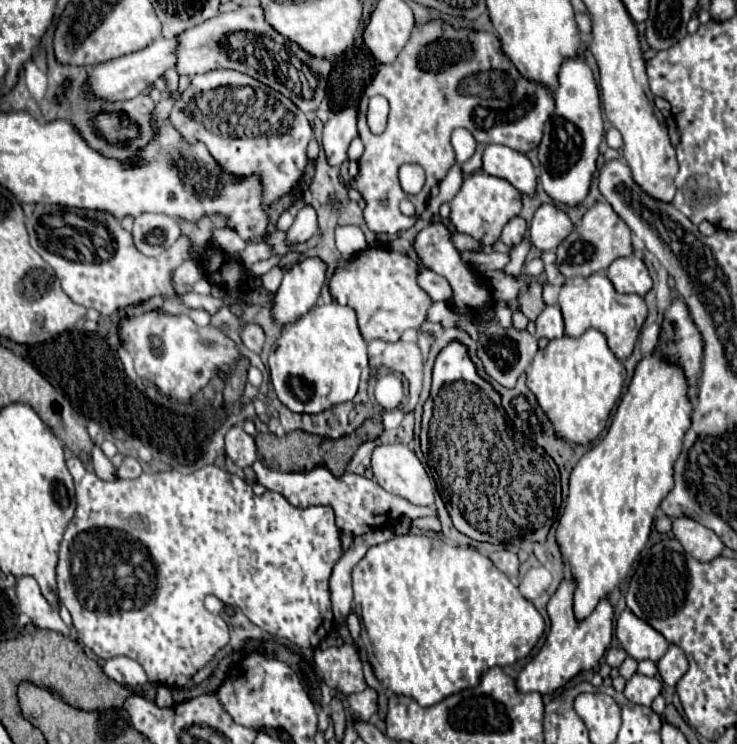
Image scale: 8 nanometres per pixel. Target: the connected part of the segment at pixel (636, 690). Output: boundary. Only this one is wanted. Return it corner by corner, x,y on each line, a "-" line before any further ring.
636,673
632,679
626,681
624,695
632,703
650,705
654,701
654,697
660,695
660,689
662,689
662,683
656,677
644,677
644,675

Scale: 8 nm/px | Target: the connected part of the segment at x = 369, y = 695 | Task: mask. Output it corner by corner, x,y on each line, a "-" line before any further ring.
366,689
362,693
352,693
352,695
348,695
348,701
350,701
352,715
360,721
368,721
378,711
374,689

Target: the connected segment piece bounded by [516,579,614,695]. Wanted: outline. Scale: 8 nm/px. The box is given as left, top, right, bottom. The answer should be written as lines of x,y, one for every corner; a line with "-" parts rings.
566,579
560,583
558,591
548,601
550,633
538,655
516,677
516,687
522,693
552,695
556,689
564,687
578,673
596,669
600,659
604,657
612,641
612,617
614,617
612,605
608,601
600,601
590,617
586,617
584,621
576,621
572,613
572,595
574,595
574,581

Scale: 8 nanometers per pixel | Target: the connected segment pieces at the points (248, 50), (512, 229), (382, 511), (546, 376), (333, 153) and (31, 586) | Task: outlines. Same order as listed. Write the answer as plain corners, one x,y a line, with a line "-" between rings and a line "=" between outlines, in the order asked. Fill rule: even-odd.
240,7
230,13
220,13
180,35
176,71
188,77
212,69
234,69
246,73
270,89
286,95
300,111
314,113
328,91
328,77
332,61
326,57
312,57
288,37
276,33
266,21
260,7
=
518,215
518,217
514,217
512,221
506,223
500,239
502,239
508,247
514,247
514,245
518,245
518,243
524,239
526,229
528,229
528,223
=
254,461
252,465
256,479
260,485
264,485
268,491
280,491
294,507
306,509
312,505
328,505
336,513
336,525
342,533
348,535
362,535
368,533
374,527
380,527
380,519
384,521
398,521
402,515
414,519
414,517
426,517
436,515
434,507
416,507
408,503
402,497
394,497
392,493
384,491
374,479
366,479
354,473
344,473
342,477
334,477
326,467
314,467
306,473
282,473
278,469
268,469
260,461
=
588,329
580,337
564,335
552,339
544,349
538,349
534,363
528,369
526,385
552,421
556,435
584,445
594,441
606,427
610,411
622,395
624,377
626,369
608,349
604,333
=
346,107
336,111
324,125
322,147
332,165
340,165
346,159
348,145
358,137
358,107
=
18,577
16,579
16,597
22,613
26,613
34,625
42,629
52,629
68,635
68,627
54,611
54,607
42,597
40,587
34,577

